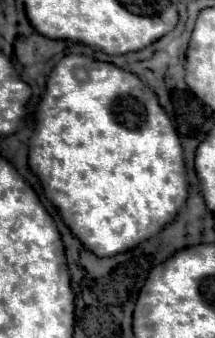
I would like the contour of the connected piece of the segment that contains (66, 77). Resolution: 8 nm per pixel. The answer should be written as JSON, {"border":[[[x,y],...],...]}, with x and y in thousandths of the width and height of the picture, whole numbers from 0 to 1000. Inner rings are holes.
{"border":[[[307,163],[233,216],[223,246],[214,246],[214,281],[195,287],[186,311],[177,311],[177,340],[167,340],[167,379],[149,405],[140,405],[140,453],[130,453],[130,482],[140,500],[177,524],[191,547],[158,559],[191,601],[228,627],[228,612],[260,612],[284,642],[298,642],[307,666],[326,672],[326,683],[381,713],[381,725],[400,737],[419,737],[428,749],[447,749],[456,760],[521,760],[540,749],[595,743],[614,731],[633,731],[642,719],[698,707],[707,695],[726,695],[735,683],[753,683],[753,666],[781,666],[828,618],[856,607],[865,583],[874,583],[874,559],[865,559],[865,500],[856,500],[856,470],[847,470],[847,429],[837,411],[819,405],[819,382],[791,364],[772,328],[735,311],[735,293],[716,281],[716,269],[670,251],[623,216],[577,210],[521,186],[474,186],[474,180],[437,180],[419,169],[391,163]],[[200,580],[223,598],[200,601]]]}

